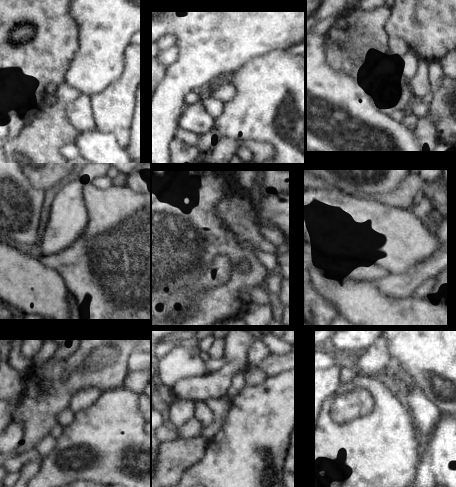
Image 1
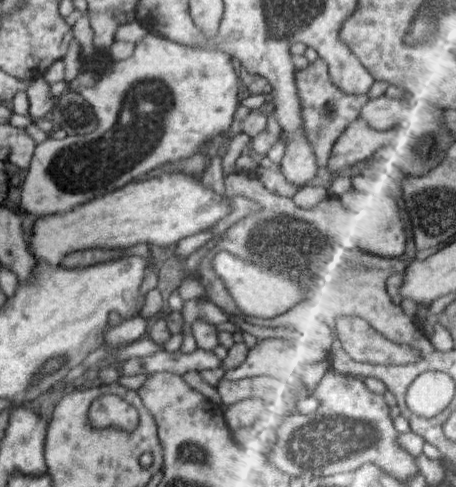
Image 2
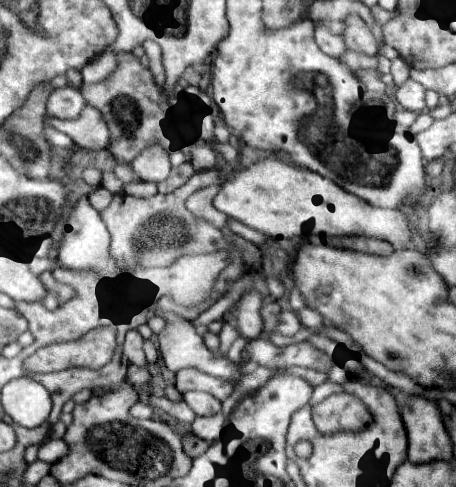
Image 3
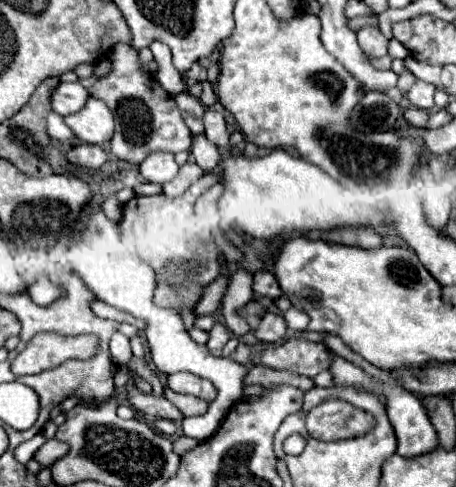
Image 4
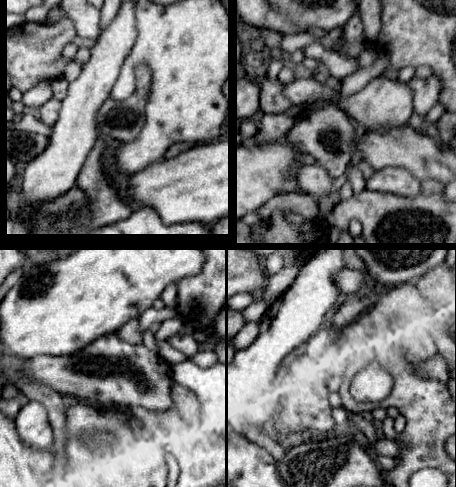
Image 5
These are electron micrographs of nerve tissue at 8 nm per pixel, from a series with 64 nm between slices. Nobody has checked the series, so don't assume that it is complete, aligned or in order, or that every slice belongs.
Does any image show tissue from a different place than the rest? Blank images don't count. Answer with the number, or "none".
none

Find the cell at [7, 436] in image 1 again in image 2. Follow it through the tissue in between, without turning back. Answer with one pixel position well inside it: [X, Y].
[455, 429]

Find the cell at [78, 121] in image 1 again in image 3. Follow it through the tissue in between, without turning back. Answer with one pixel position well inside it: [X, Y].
[65, 102]

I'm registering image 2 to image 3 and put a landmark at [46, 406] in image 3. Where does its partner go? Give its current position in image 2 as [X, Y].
[412, 400]

